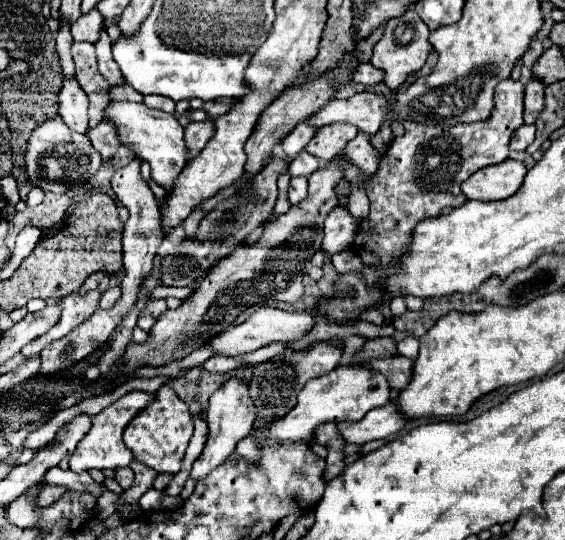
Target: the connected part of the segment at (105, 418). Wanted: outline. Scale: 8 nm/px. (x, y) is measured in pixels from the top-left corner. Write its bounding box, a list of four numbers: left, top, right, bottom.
[69,390,153,474]

